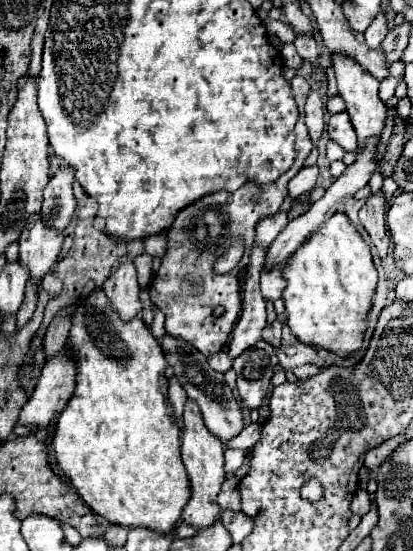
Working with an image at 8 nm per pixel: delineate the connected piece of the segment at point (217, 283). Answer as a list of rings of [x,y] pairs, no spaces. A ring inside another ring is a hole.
[[[296,75],[292,79],[292,91],[294,91],[294,99],[300,109],[300,119],[294,127],[296,153],[298,153],[294,165],[276,183],[270,183],[264,187],[246,183],[236,193],[220,191],[220,193],[212,193],[208,197],[202,197],[200,201],[182,209],[178,213],[176,221],[172,223],[172,227],[166,231],[168,251],[162,259],[162,267],[156,271],[156,275],[152,279],[150,299],[166,315],[166,333],[174,335],[178,339],[186,339],[186,343],[196,347],[206,357],[220,351],[220,347],[230,339],[234,323],[238,321],[238,315],[242,311],[240,277],[248,267],[250,251],[244,251],[242,261],[236,265],[236,269],[232,273],[226,273],[226,275],[216,275],[212,271],[214,261],[230,247],[234,237],[244,237],[246,245],[250,245],[250,247],[254,245],[254,227],[258,225],[260,219],[270,217],[280,209],[282,201],[288,197],[288,181],[304,167],[304,161],[312,151],[312,143],[310,143],[310,135],[306,131],[304,111],[302,111],[310,85],[304,77]],[[218,305],[226,307],[226,313],[222,317],[212,315],[212,309]]]

